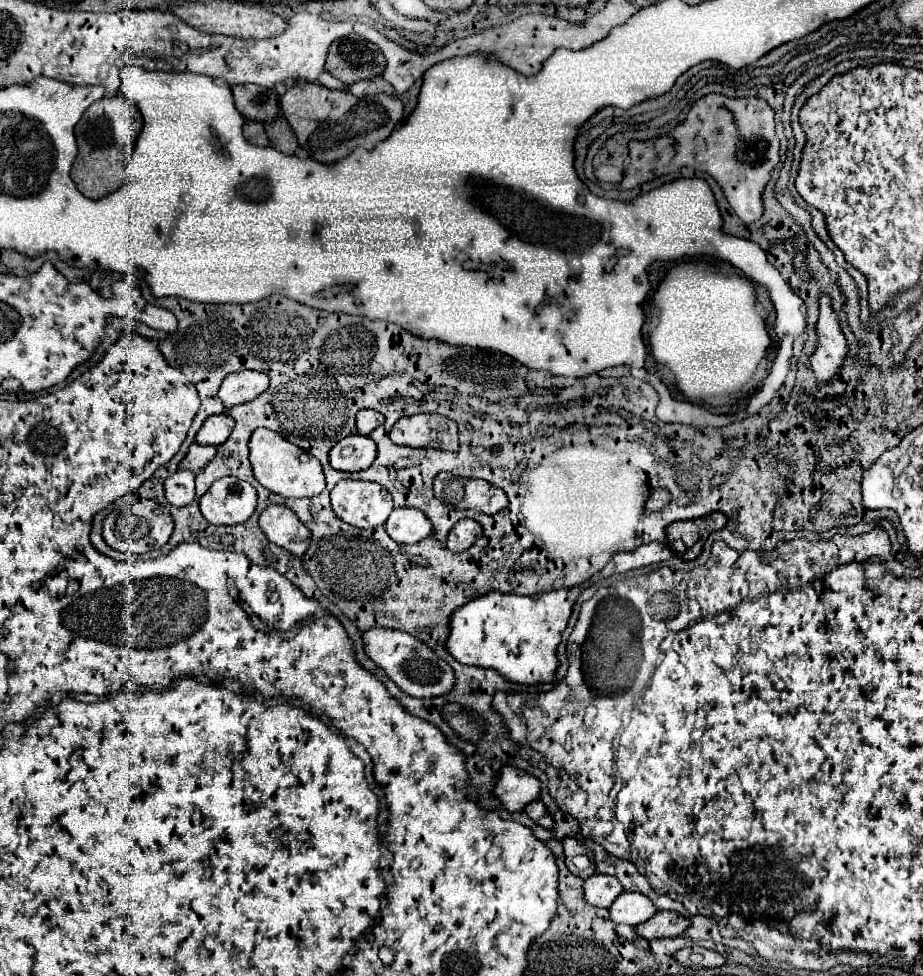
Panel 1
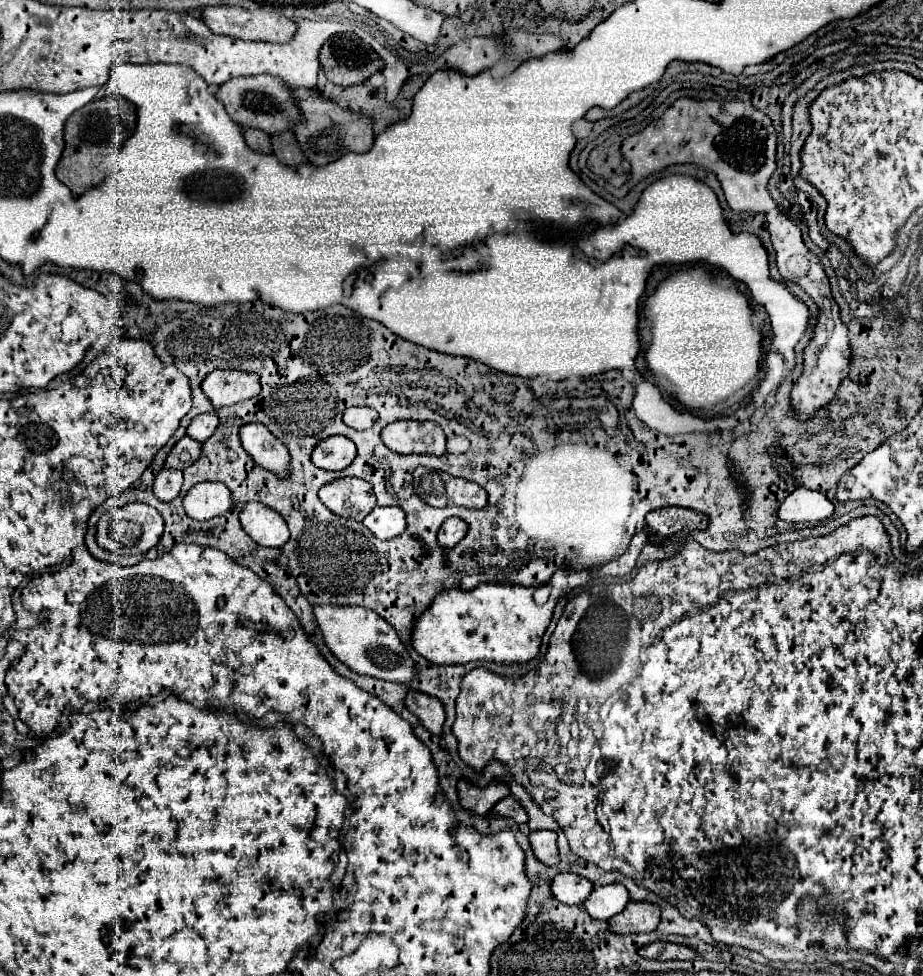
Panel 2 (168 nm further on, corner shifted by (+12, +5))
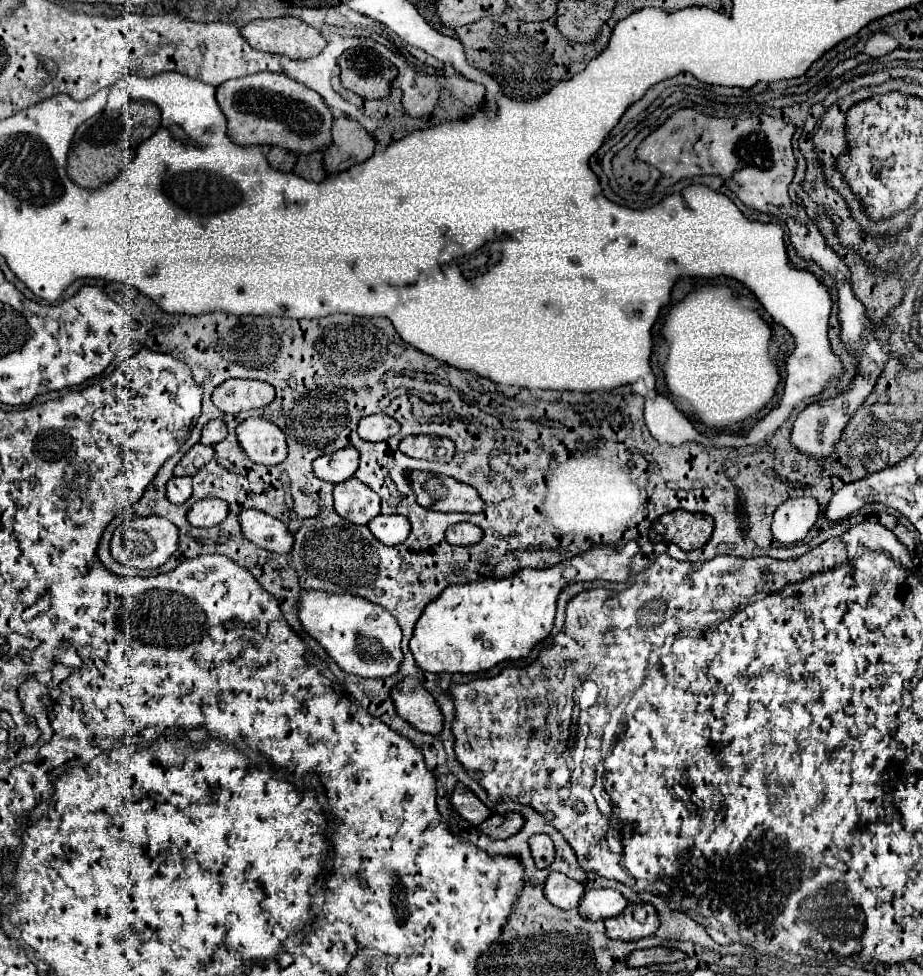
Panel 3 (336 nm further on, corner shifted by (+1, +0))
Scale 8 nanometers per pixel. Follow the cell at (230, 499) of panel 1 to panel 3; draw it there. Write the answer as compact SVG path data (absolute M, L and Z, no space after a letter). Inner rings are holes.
M205 498L193 504L193 508L187 512L187 520L191 526L197 528L211 528L221 524L229 514L227 502L219 498Z

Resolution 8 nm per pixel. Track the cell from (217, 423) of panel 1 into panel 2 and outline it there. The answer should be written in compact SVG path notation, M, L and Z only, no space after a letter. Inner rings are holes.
M204 413L192 419L190 427L188 427L188 435L200 443L204 443L218 427L218 415L216 413Z

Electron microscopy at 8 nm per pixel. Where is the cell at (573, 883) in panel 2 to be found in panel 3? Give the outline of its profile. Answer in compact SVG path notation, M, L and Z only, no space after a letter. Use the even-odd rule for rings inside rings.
M561 872L549 874L549 878L545 880L545 888L543 888L545 898L561 910L577 908L583 892L585 892L585 888L579 882L575 882L573 878L569 878Z

